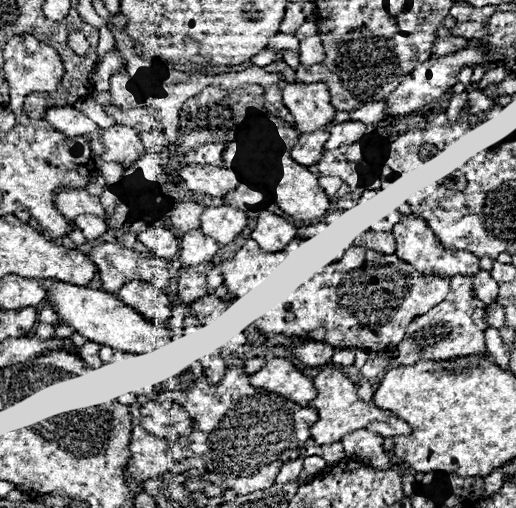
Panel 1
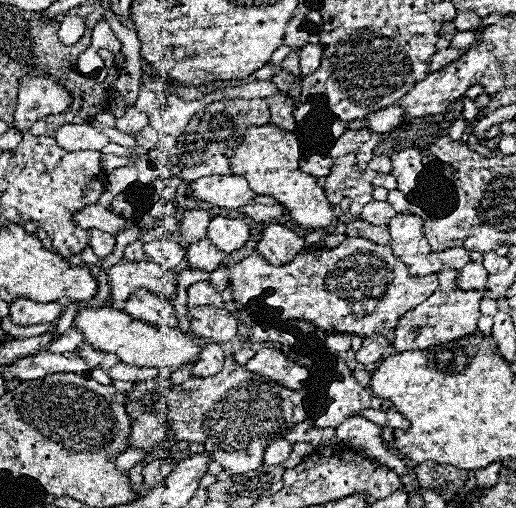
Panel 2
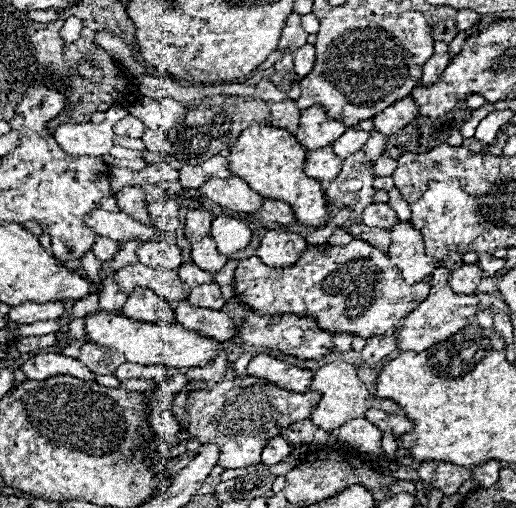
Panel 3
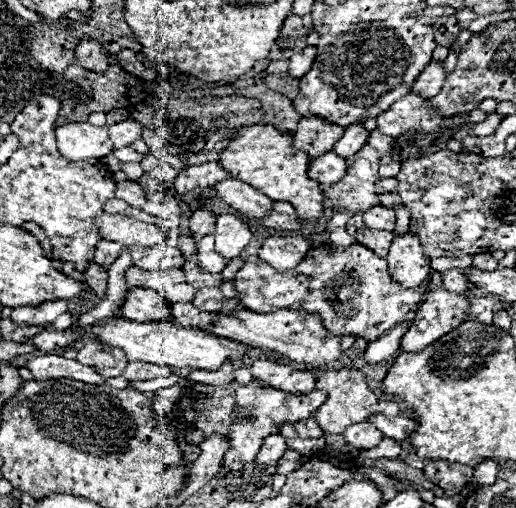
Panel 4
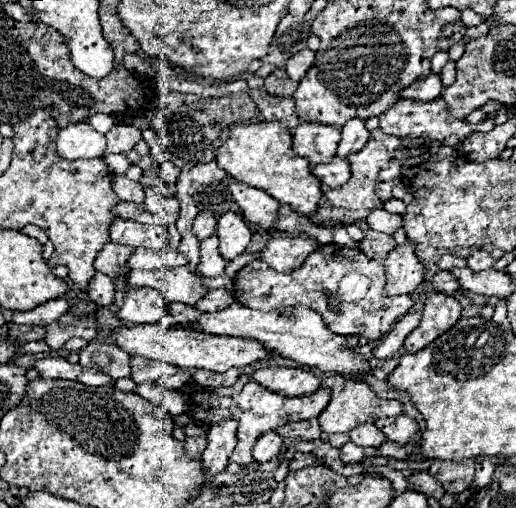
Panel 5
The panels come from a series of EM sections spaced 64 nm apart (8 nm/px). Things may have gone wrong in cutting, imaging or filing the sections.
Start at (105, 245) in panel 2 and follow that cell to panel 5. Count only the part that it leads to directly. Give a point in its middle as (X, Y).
(109, 261)

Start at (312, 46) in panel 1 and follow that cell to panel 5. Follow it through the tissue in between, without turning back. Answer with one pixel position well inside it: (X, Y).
(297, 68)

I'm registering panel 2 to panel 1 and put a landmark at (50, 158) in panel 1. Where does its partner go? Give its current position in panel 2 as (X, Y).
(58, 171)

